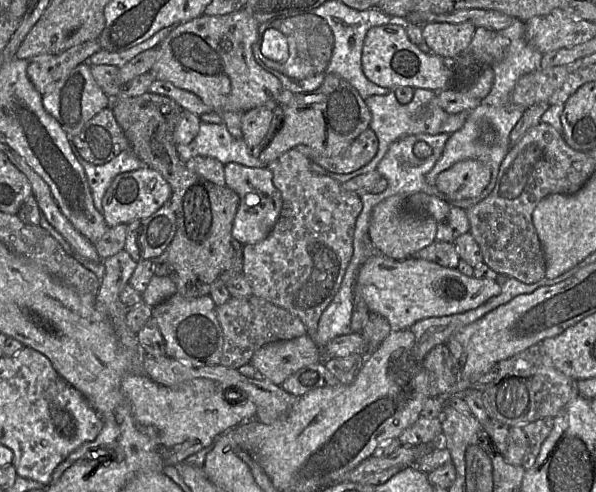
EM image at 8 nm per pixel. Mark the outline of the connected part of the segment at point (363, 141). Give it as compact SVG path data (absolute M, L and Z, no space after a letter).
M368 127L361 132L350 146L335 157L325 157L312 148L300 144L294 149L302 153L311 163L316 163L324 169L337 173L351 173L373 159L378 149L378 139L374 131Z

